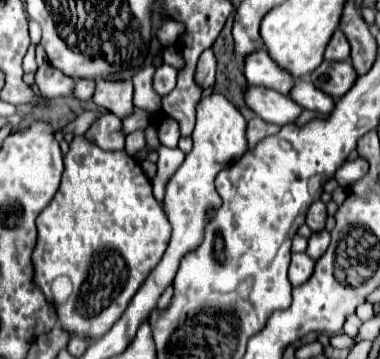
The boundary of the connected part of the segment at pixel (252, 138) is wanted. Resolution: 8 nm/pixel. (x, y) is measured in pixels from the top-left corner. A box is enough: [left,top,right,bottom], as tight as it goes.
[247,118,279,148]

